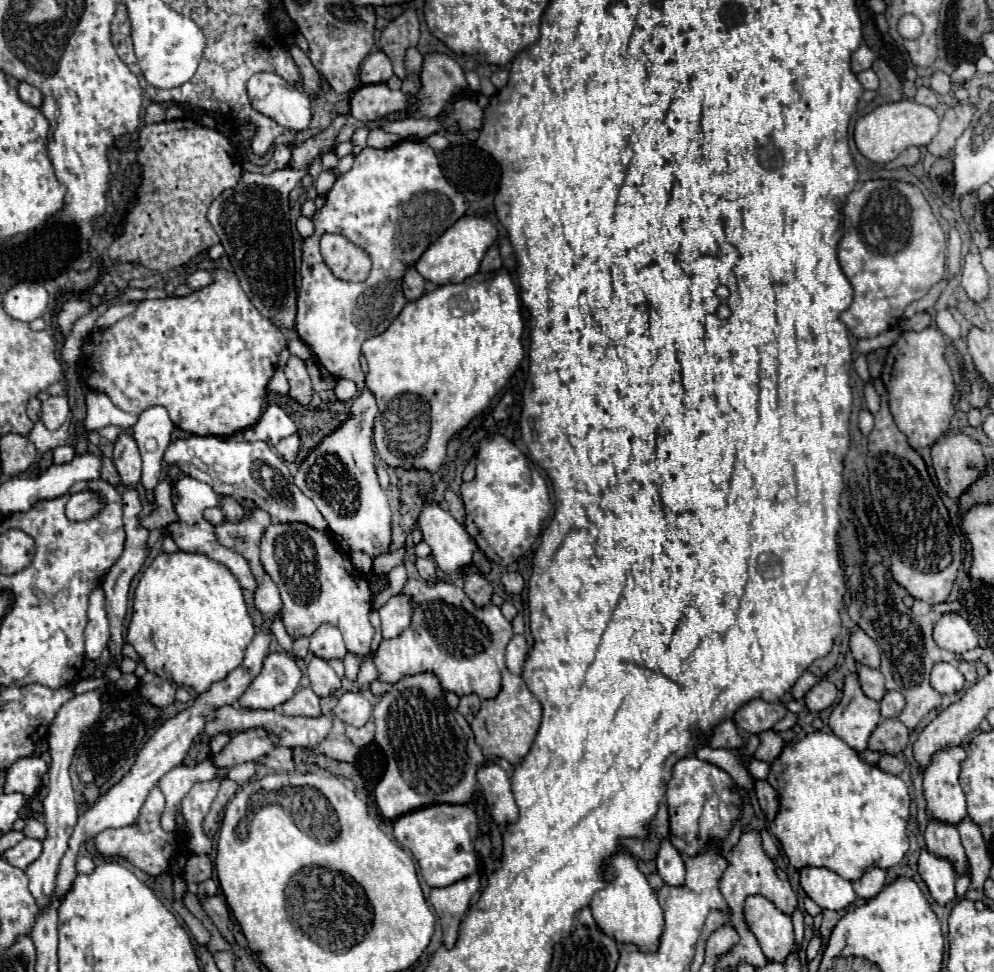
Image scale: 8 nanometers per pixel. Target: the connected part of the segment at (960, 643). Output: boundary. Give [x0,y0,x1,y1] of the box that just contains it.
[934,615,978,655]

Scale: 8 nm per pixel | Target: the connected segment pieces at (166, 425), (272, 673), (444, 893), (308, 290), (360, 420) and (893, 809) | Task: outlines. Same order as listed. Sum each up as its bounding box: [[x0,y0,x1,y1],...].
[[134,407,174,499],[240,653,302,709],[428,873,480,949],[296,141,466,389],[296,389,390,557],[768,733,910,881]]

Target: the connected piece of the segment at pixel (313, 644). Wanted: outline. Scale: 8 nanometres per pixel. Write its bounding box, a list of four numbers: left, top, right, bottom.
[310,623,346,659]

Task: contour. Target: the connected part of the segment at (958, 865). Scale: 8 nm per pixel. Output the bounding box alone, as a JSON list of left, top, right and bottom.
[926,821,968,877]

